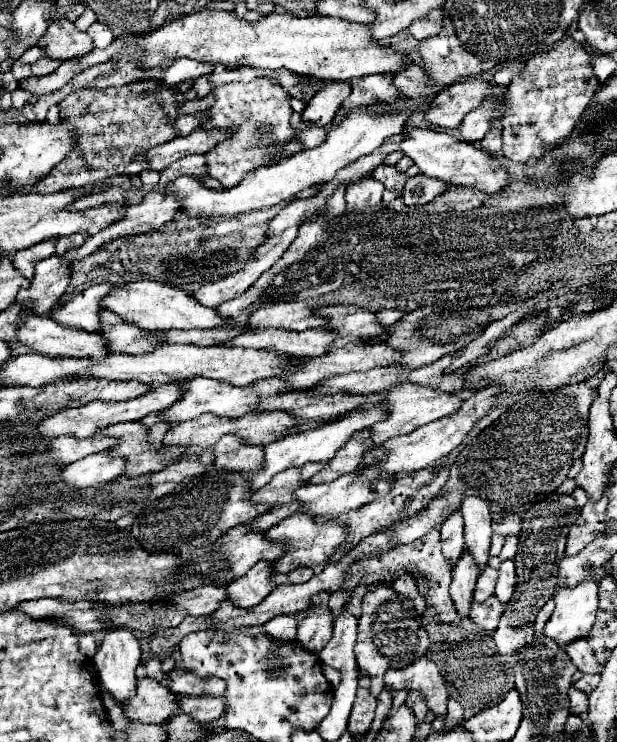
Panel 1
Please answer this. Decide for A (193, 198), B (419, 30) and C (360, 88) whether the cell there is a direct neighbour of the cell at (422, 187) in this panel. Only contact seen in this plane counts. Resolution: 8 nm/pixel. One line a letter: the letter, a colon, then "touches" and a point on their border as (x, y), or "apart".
A: apart
B: apart
C: apart

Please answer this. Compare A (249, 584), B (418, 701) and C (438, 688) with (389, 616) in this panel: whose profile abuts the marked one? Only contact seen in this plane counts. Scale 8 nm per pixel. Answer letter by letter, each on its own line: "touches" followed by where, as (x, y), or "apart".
A: apart
B: apart
C: touches (399, 667)

